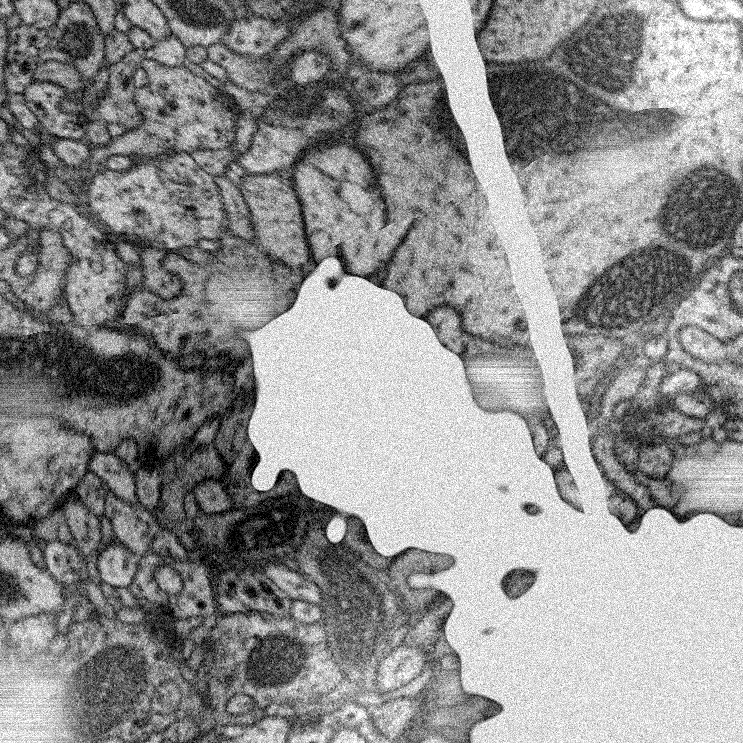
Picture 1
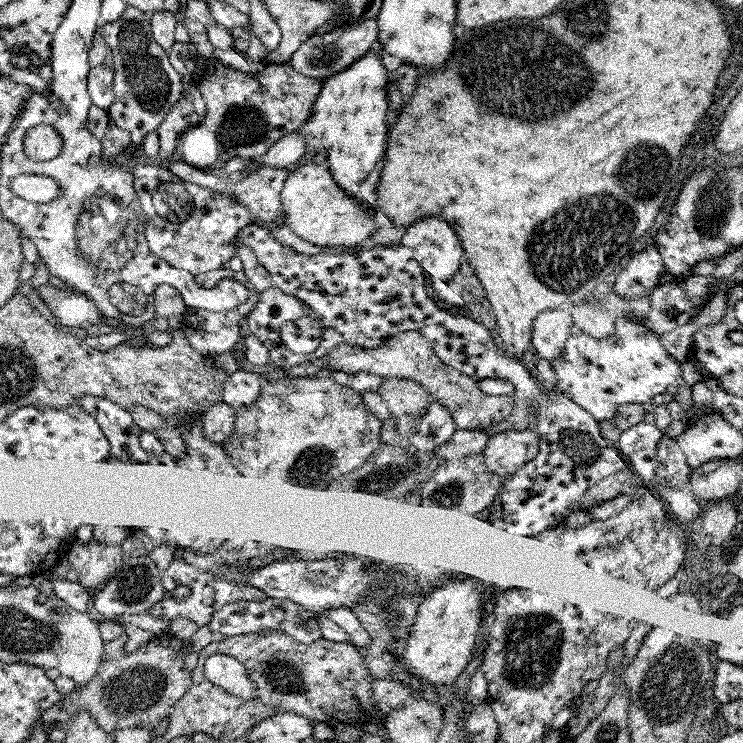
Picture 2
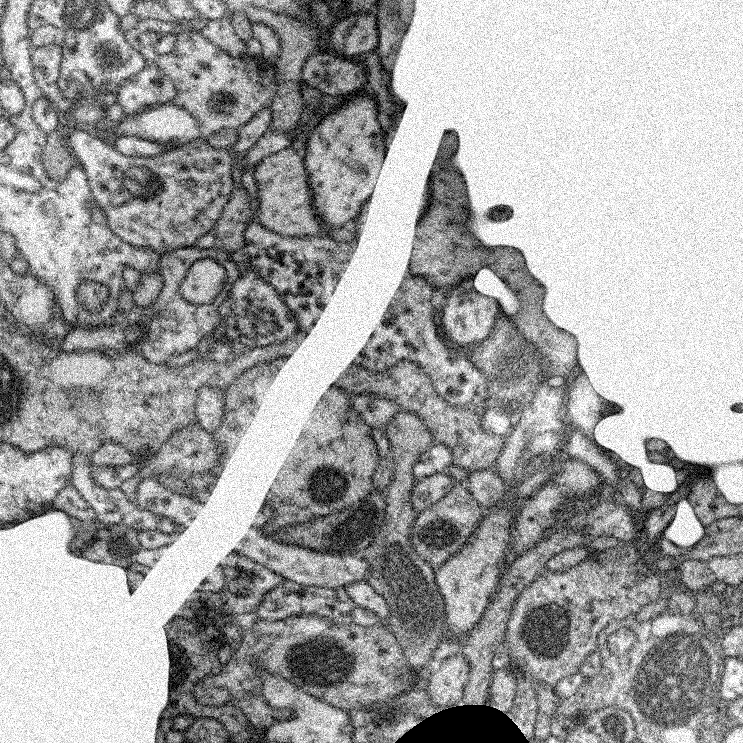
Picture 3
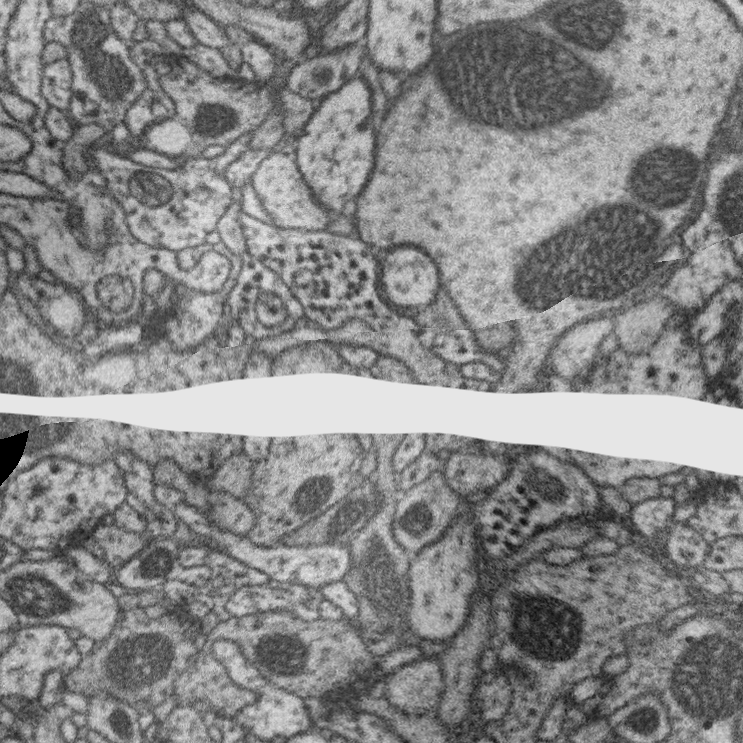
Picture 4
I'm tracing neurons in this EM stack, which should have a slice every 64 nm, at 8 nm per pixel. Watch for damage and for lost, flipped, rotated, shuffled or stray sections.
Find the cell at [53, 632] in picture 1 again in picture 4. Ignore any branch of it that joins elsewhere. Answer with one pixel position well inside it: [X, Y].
[20, 672]

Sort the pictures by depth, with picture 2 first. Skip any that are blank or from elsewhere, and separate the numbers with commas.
2, 4, 3, 1

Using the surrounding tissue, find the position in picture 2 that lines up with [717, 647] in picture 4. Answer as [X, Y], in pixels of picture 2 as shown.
[678, 654]

